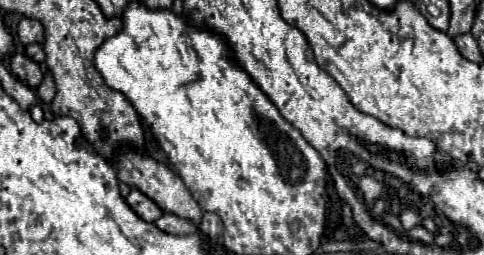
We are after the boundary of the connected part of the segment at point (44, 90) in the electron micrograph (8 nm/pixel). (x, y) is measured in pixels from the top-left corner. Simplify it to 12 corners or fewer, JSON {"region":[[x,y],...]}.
{"region":[[44,73],[44,81],[38,87],[38,97],[44,103],[54,99],[52,73]]}

